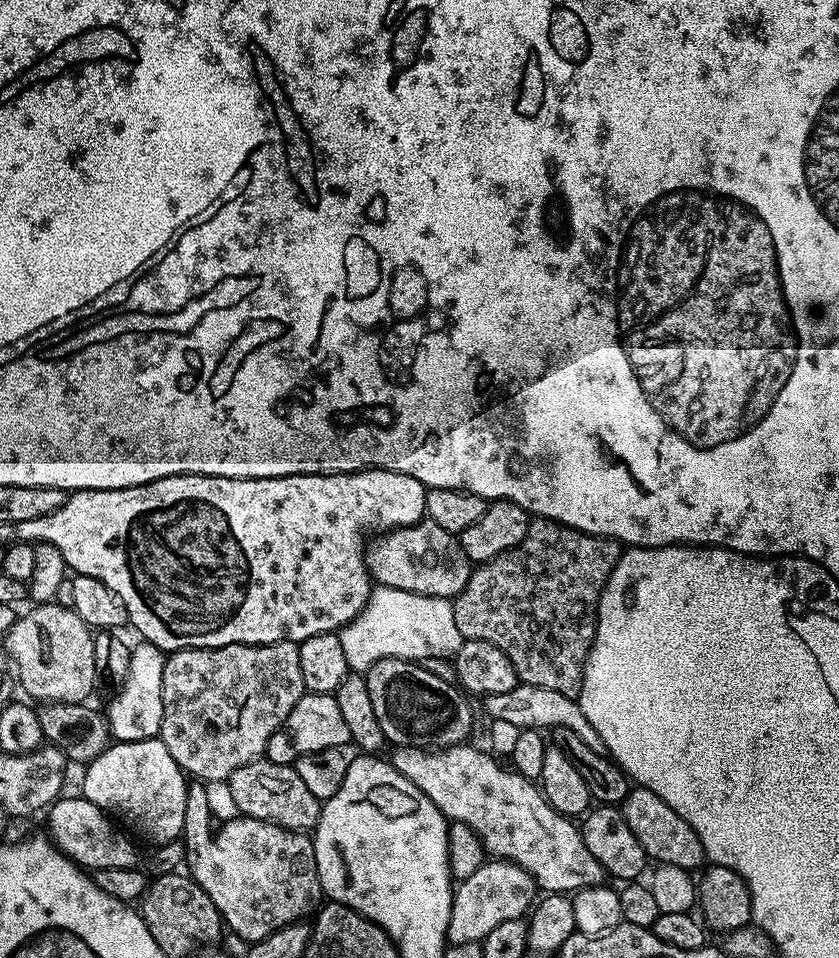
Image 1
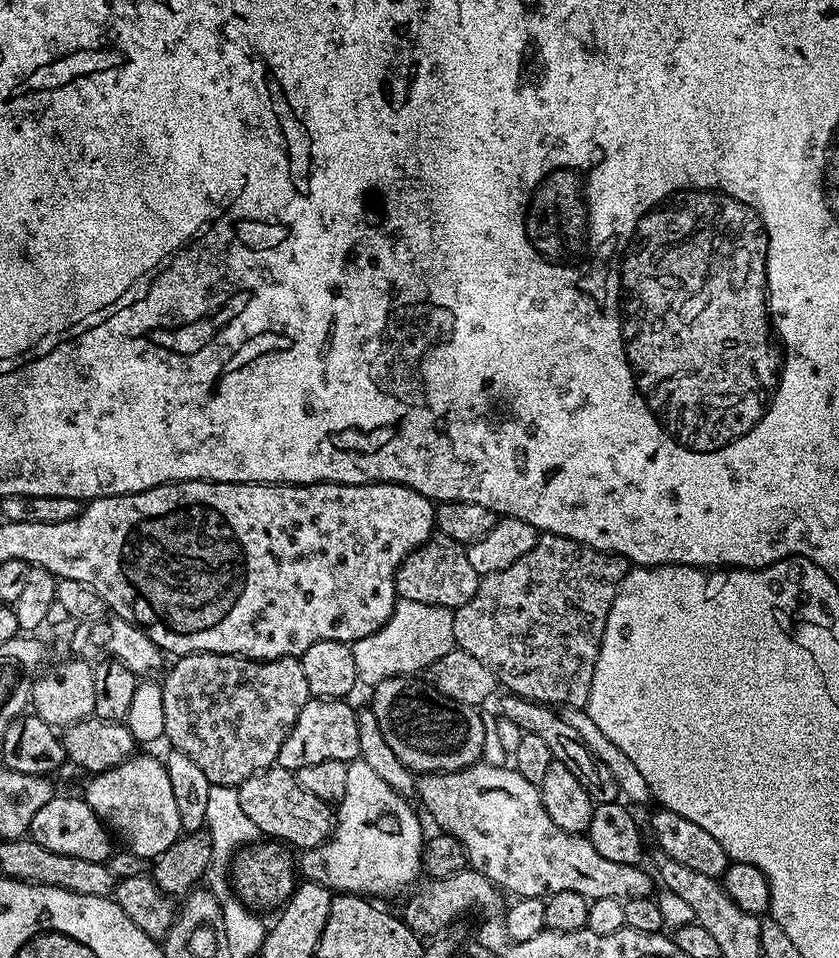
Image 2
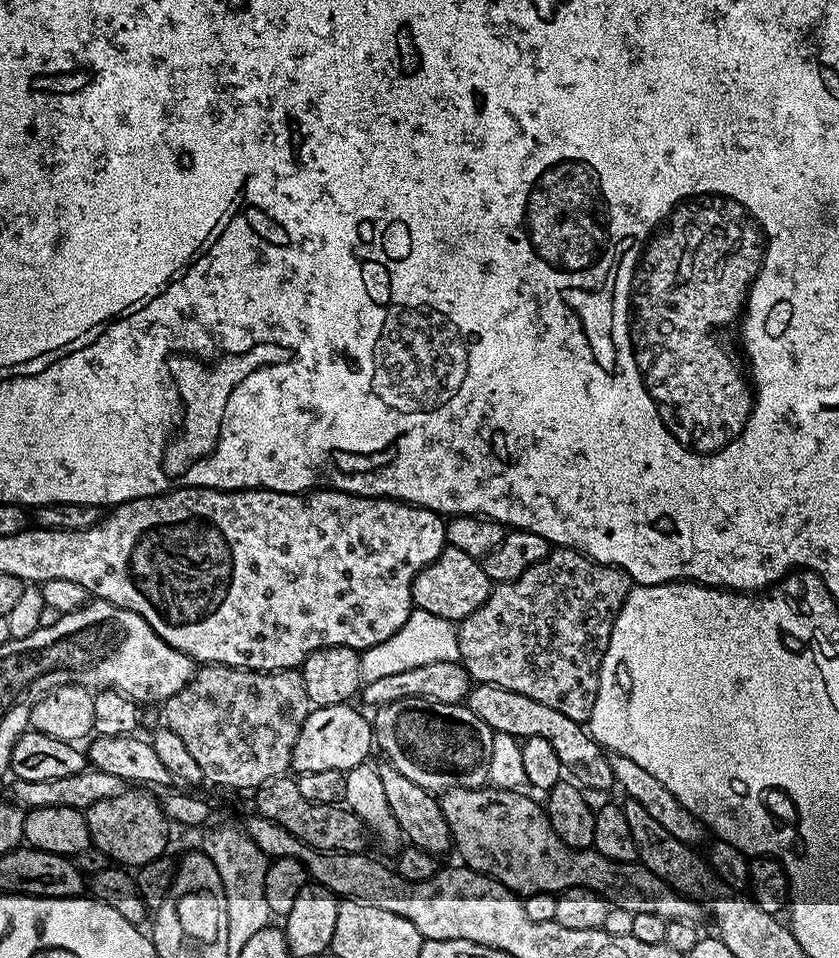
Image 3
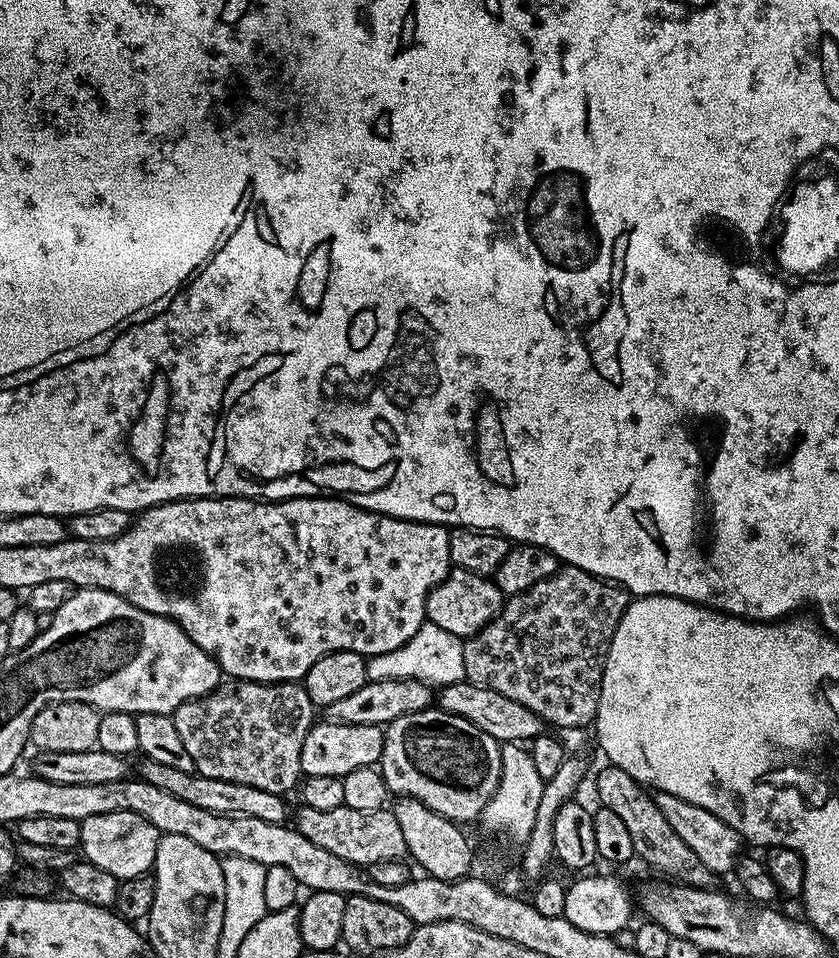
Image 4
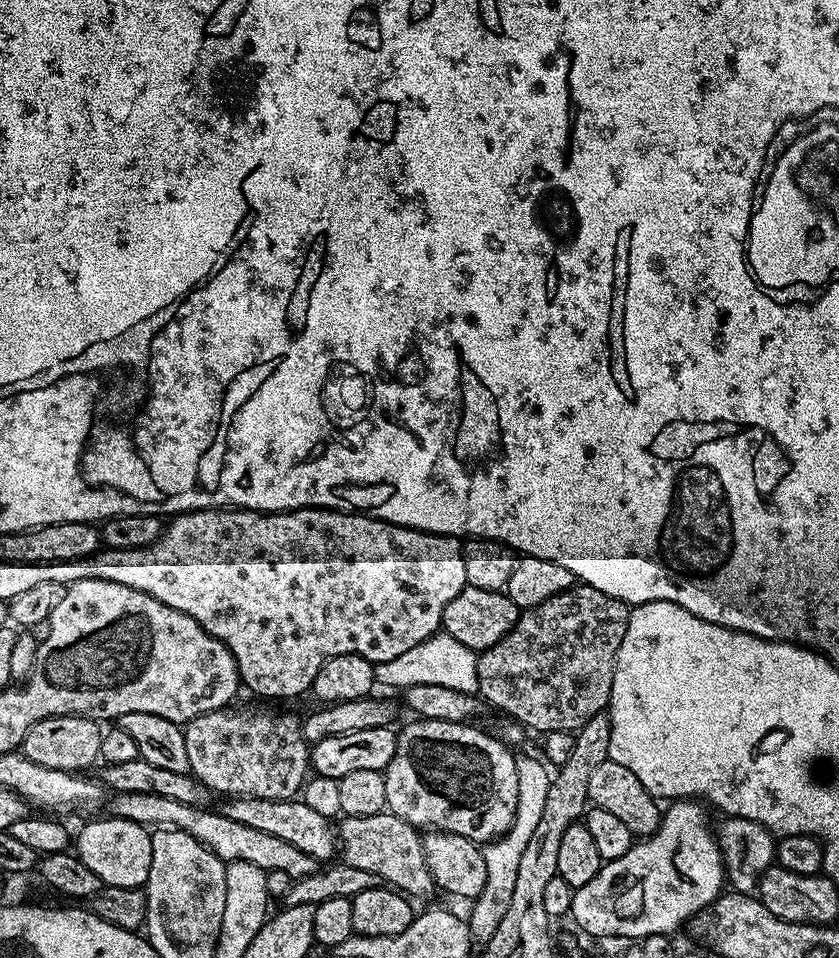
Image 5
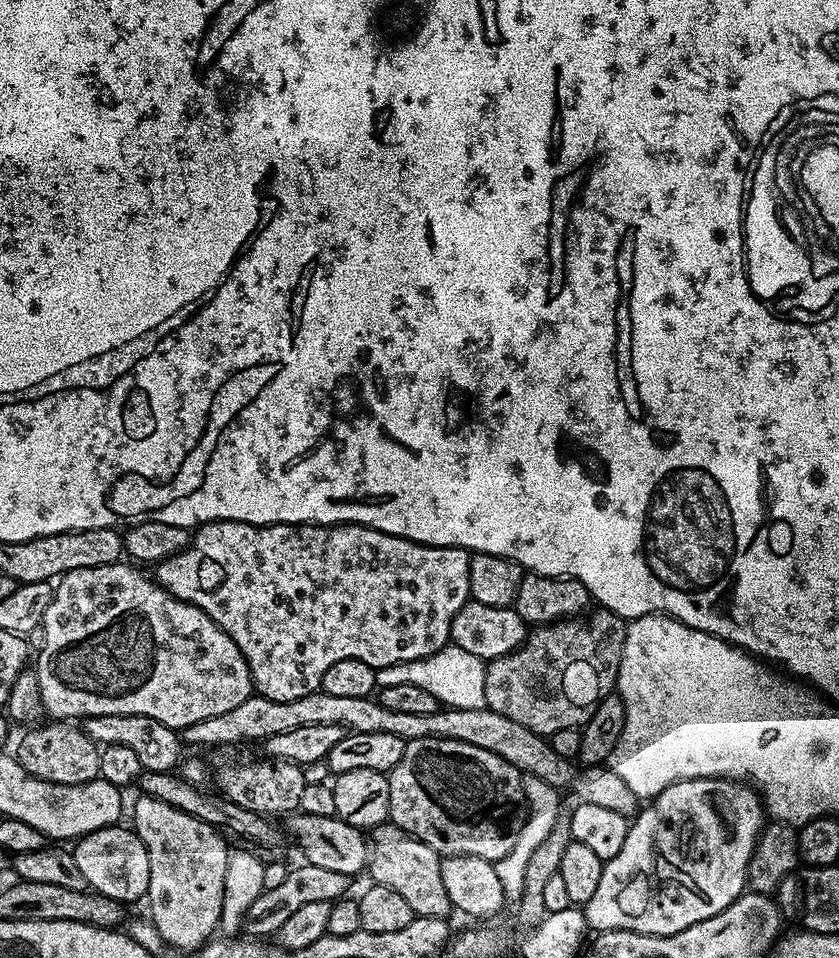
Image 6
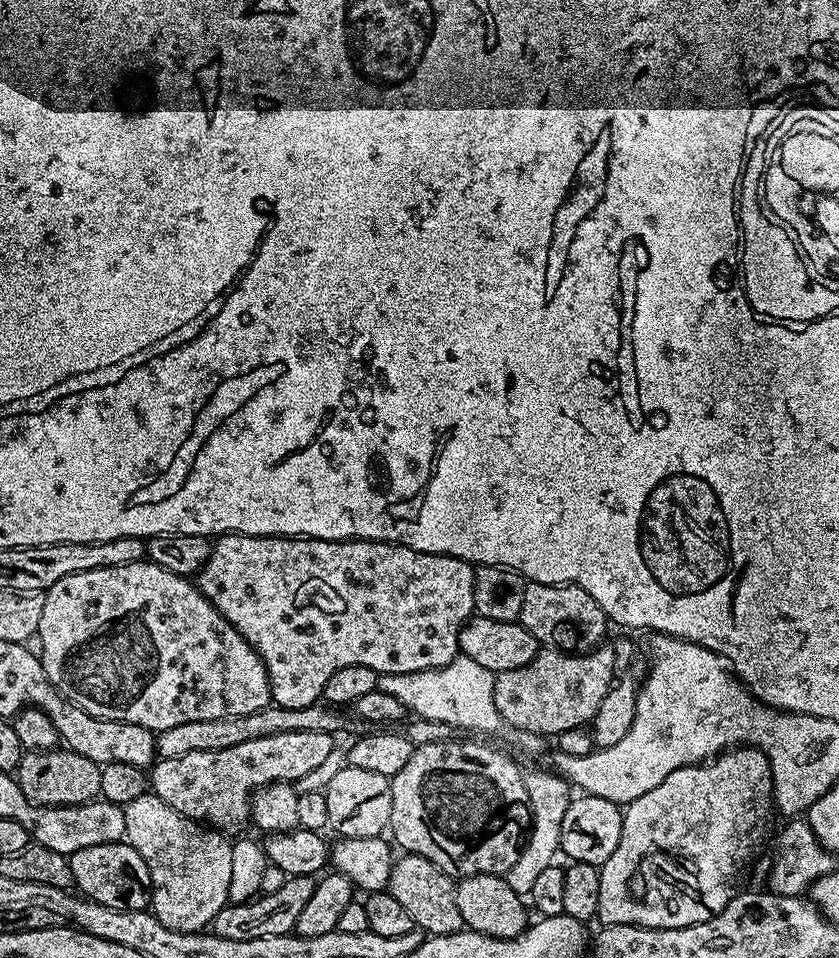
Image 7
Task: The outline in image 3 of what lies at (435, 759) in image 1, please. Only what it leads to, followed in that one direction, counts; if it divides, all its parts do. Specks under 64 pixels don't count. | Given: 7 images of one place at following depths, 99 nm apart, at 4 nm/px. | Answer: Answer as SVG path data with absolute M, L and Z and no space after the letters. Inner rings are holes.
M485 786L482 788L451 788L449 792L439 793L438 799L440 802L440 809L446 818L446 826L452 835L452 843L455 851L460 851L460 856L467 867L474 869L475 872L486 874L490 878L494 878L498 882L502 882L502 886L506 886L511 892L517 894L527 894L529 892L551 892L559 894L564 892L567 888L589 888L592 892L597 892L608 901L609 905L621 908L622 910L630 911L632 914L658 914L658 918L663 920L686 920L689 922L696 922L699 916L702 916L702 909L700 905L695 904L693 900L687 900L685 896L673 890L666 882L662 882L662 878L658 878L658 874L654 874L644 864L633 862L630 864L623 864L622 862L613 862L600 852L589 850L587 848L571 848L563 844L558 838L558 834L554 834L554 830L548 821L548 813L536 800L531 800L528 796L523 796L524 792L520 790L512 791L510 789L496 788L493 786Z

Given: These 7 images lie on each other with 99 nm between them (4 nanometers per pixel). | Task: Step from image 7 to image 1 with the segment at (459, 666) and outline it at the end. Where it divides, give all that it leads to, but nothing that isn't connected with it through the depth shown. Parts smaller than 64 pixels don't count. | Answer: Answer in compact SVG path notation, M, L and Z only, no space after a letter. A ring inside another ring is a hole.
M373 587L368 604L338 633L349 669L367 673L374 662L382 658L402 658L417 662L432 662L443 656L455 657L465 642L454 623L452 600L414 594L406 590Z

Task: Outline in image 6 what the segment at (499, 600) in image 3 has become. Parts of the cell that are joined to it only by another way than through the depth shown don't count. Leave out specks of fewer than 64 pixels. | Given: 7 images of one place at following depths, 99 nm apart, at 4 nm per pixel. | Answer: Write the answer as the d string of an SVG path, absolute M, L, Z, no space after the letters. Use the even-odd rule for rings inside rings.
M597 607L596 612L592 611L588 610L581 615L573 616L571 620L557 620L554 624L541 624L533 627L529 631L528 637L513 652L505 656L499 656L496 660L487 661L484 670L486 674L487 707L492 708L498 714L506 714L506 718L514 718L514 722L518 722L518 726L526 726L526 730L536 732L545 738L552 737L558 730L583 728L590 718L590 714L594 714L594 710L598 710L598 702L602 702L602 698L613 695L618 678L618 666L622 662L622 646L626 642L626 622L622 617L602 607Z

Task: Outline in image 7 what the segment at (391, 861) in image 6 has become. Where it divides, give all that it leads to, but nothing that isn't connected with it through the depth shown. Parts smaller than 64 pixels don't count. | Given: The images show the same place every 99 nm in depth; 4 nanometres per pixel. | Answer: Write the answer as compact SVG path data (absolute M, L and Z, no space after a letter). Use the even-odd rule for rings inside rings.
M413 852L395 857L390 882L386 891L410 914L413 925L428 936L454 934L464 928L462 913L458 910L457 881L446 875L434 862Z

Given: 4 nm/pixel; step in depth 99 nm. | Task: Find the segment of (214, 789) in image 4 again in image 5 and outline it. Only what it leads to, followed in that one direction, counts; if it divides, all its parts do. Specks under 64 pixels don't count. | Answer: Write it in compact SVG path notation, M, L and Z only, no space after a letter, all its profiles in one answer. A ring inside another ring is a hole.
M237 796L229 799L225 804L228 805L223 805L222 811L226 818L234 818L234 822L242 822L254 830L263 830L265 834L274 834L274 838L282 838L282 842L290 842L290 846L298 846L298 850L310 854L317 862L331 861L337 855L338 832L333 821L327 816L318 814L312 807L306 806L302 798L271 800Z

